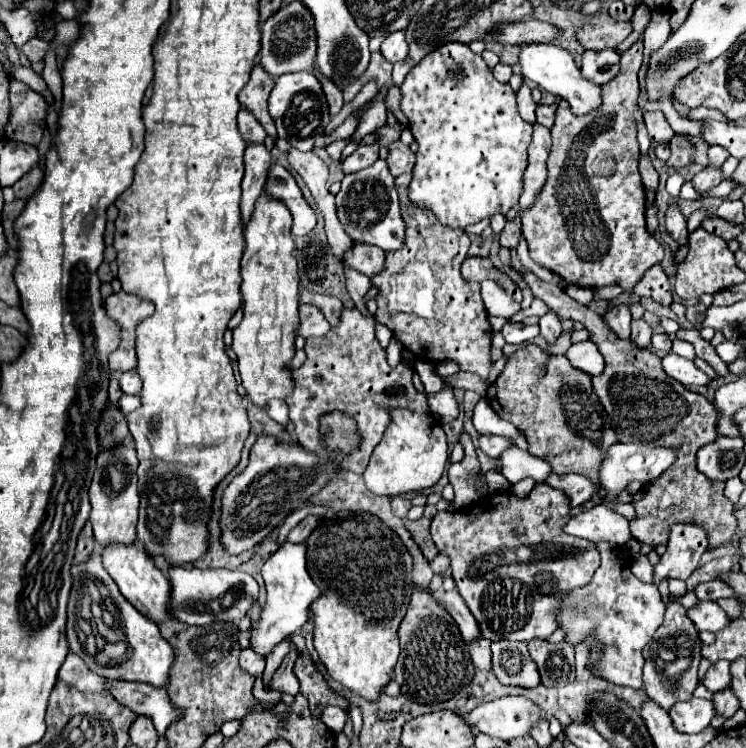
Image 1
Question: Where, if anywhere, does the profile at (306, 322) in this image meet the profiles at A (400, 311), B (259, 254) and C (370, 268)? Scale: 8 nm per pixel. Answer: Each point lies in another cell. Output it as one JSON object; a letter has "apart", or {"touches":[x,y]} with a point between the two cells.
{"A":"apart","B":{"touches":[297,319]},"C":"apart"}

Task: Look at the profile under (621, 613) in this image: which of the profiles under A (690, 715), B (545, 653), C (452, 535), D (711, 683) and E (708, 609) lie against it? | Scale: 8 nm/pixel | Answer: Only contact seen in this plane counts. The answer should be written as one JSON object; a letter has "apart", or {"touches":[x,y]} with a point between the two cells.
{"A":"apart","B":{"touches":[569,644]},"C":{"touches":[578,586]},"D":"apart","E":"apart"}

